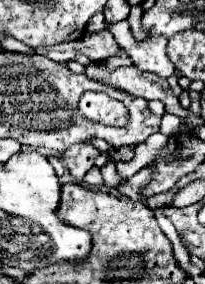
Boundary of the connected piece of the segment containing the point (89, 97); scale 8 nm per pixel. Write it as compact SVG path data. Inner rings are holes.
M86 92L80 98L80 112L94 120L108 126L126 126L128 124L128 112L124 104L118 100L112 100L104 92Z

